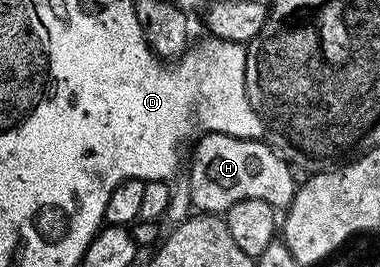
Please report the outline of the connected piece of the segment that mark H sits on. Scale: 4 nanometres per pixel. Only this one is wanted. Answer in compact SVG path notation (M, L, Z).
M210 132L204 133L202 137L203 139L196 144L195 151L191 154L191 167L185 171L191 193L191 205L196 211L222 215L233 204L237 204L237 200L247 199L265 200L276 208L290 206L297 189L297 181L295 182L290 168L287 167L288 159L281 156L280 151L272 148L266 141L257 138L238 138Z

